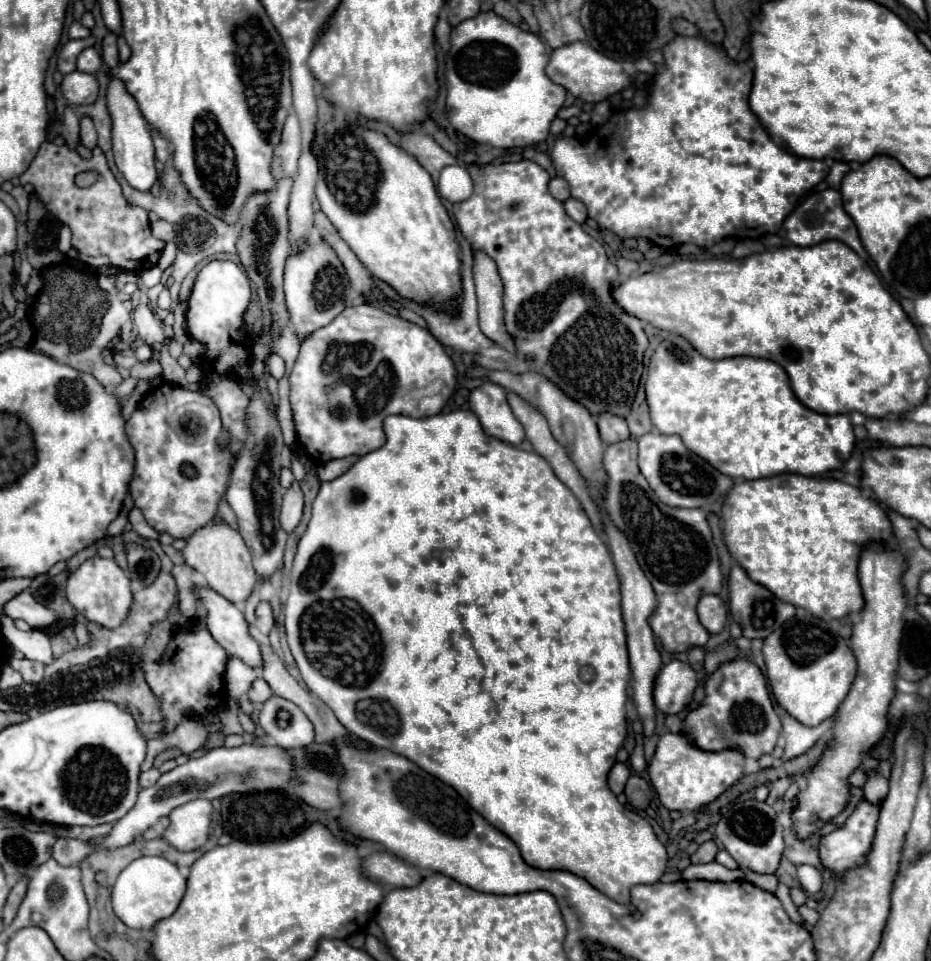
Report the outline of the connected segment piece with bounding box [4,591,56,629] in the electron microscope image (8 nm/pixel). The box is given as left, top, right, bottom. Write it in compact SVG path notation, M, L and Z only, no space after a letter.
M22 591L16 597L12 597L4 605L4 613L12 619L24 619L34 629L50 627L56 621L56 615L52 615L52 611L48 611L46 607L36 603L28 591Z

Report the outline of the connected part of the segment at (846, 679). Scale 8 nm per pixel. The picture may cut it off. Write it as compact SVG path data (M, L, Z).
M800 611L764 639L764 663L772 695L802 725L814 727L830 719L850 691L856 677L856 659L848 643L826 621Z

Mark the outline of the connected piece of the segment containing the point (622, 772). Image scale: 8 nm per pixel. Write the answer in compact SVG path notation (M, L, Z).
M616 763L608 773L608 787L614 795L620 795L630 777L630 767L626 763Z

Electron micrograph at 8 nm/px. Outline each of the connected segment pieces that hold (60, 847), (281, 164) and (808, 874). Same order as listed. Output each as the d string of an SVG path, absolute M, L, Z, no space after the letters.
M56 839L52 847L52 857L60 865L78 865L84 855L92 851L92 845L88 841L78 841L78 839Z
M294 113L288 115L282 131L282 143L274 151L272 173L276 179L294 177L300 157L300 123Z
M800 865L798 867L798 881L800 881L802 891L806 891L808 895L818 893L820 887L822 887L822 875L812 865Z

